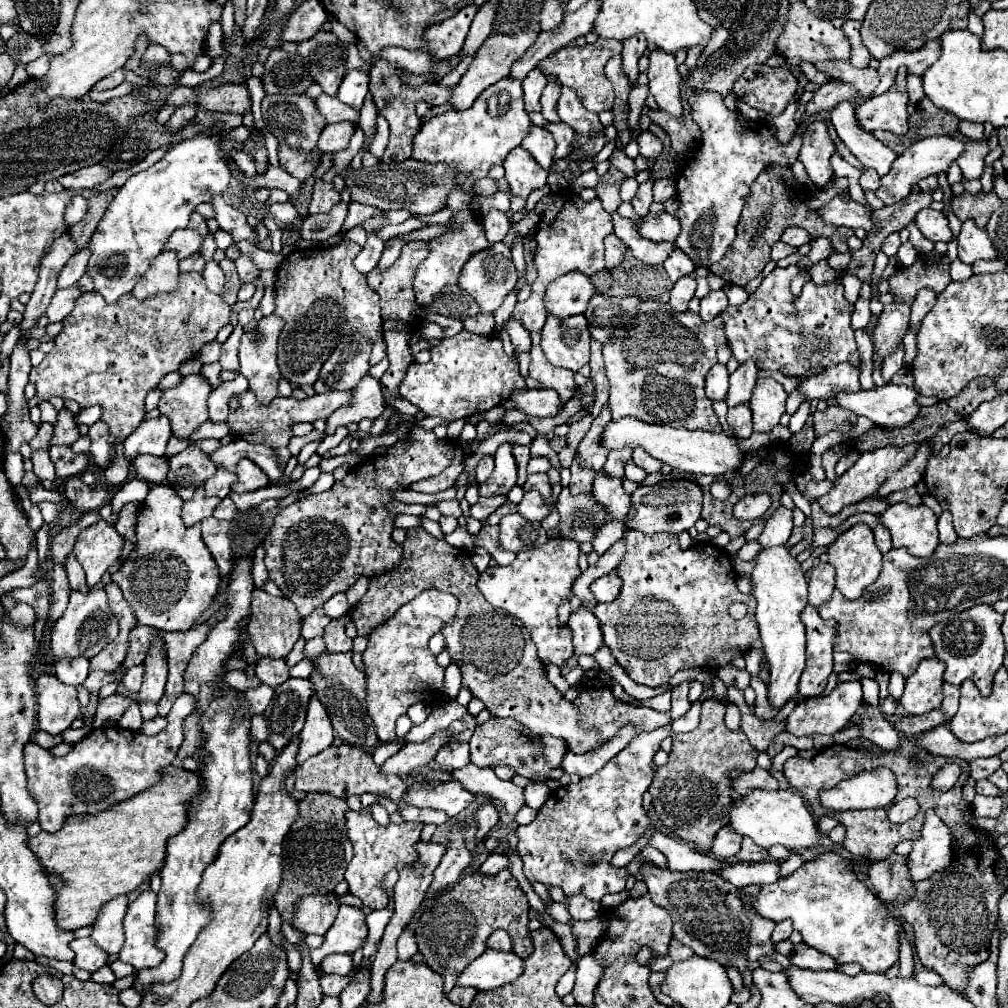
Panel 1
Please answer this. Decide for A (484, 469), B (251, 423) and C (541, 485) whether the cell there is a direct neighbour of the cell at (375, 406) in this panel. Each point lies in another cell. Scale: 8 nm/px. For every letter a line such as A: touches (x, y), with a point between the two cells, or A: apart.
A: apart
B: touches (342, 405)
C: apart

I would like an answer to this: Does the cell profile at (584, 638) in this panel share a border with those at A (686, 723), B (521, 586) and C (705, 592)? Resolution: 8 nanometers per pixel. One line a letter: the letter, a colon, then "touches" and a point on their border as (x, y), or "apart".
A: apart
B: touches (571, 637)
C: touches (599, 625)

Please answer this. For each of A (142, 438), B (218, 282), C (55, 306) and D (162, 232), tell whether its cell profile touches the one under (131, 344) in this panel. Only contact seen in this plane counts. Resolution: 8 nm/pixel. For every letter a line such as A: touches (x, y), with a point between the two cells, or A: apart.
A: touches (136, 428)
B: touches (208, 287)
C: touches (73, 308)
D: touches (106, 301)

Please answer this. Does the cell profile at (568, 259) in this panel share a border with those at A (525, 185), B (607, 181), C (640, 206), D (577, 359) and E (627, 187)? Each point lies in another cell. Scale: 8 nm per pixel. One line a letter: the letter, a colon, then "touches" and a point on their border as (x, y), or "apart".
A: apart
B: touches (603, 206)
C: apart
D: touches (544, 323)
E: apart

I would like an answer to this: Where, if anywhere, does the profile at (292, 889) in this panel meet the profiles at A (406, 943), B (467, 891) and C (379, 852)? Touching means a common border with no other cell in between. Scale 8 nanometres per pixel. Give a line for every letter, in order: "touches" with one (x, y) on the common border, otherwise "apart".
A: apart
B: apart
C: touches (350, 842)

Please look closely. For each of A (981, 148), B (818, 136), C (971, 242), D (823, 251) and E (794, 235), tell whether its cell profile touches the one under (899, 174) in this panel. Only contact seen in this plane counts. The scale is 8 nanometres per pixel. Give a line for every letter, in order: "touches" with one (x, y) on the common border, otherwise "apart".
A: touches (964, 145)
B: apart
C: apart
D: apart
E: apart

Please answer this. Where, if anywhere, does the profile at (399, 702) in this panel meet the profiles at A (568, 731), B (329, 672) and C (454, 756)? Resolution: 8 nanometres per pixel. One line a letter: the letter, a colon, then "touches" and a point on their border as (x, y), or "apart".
A: touches (416, 596)
B: touches (366, 708)
C: apart

